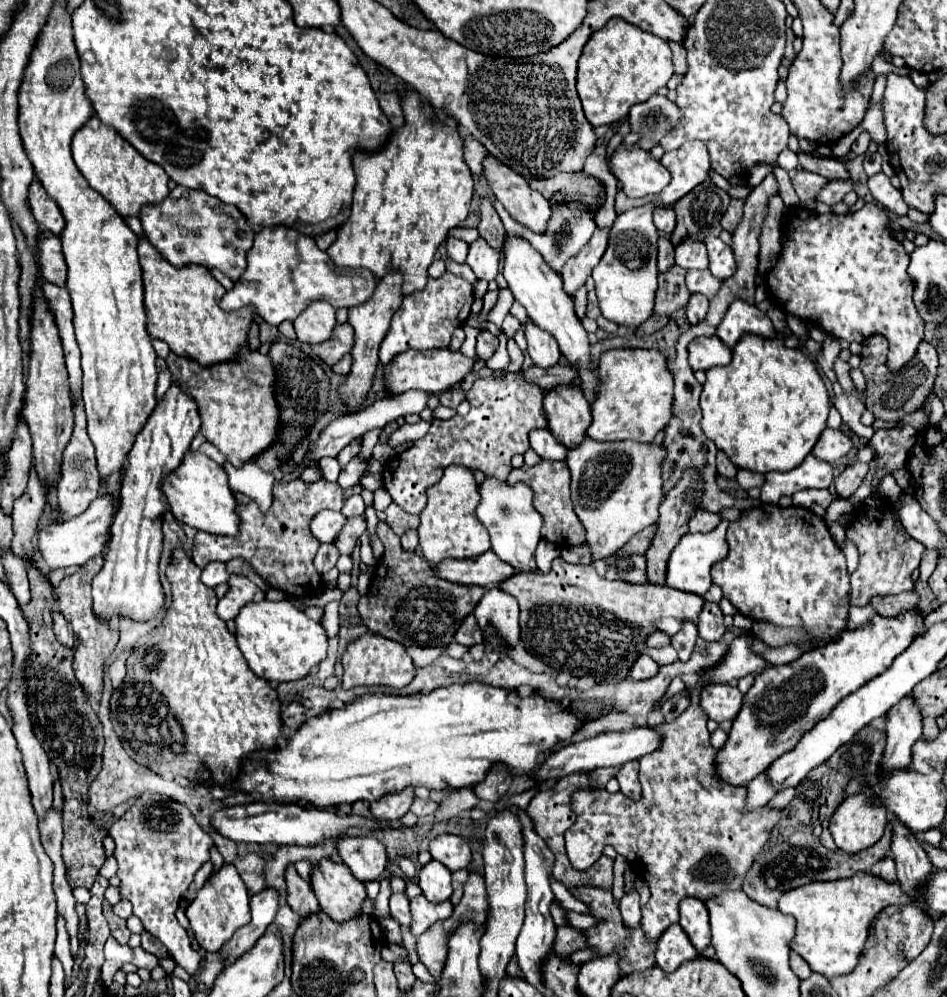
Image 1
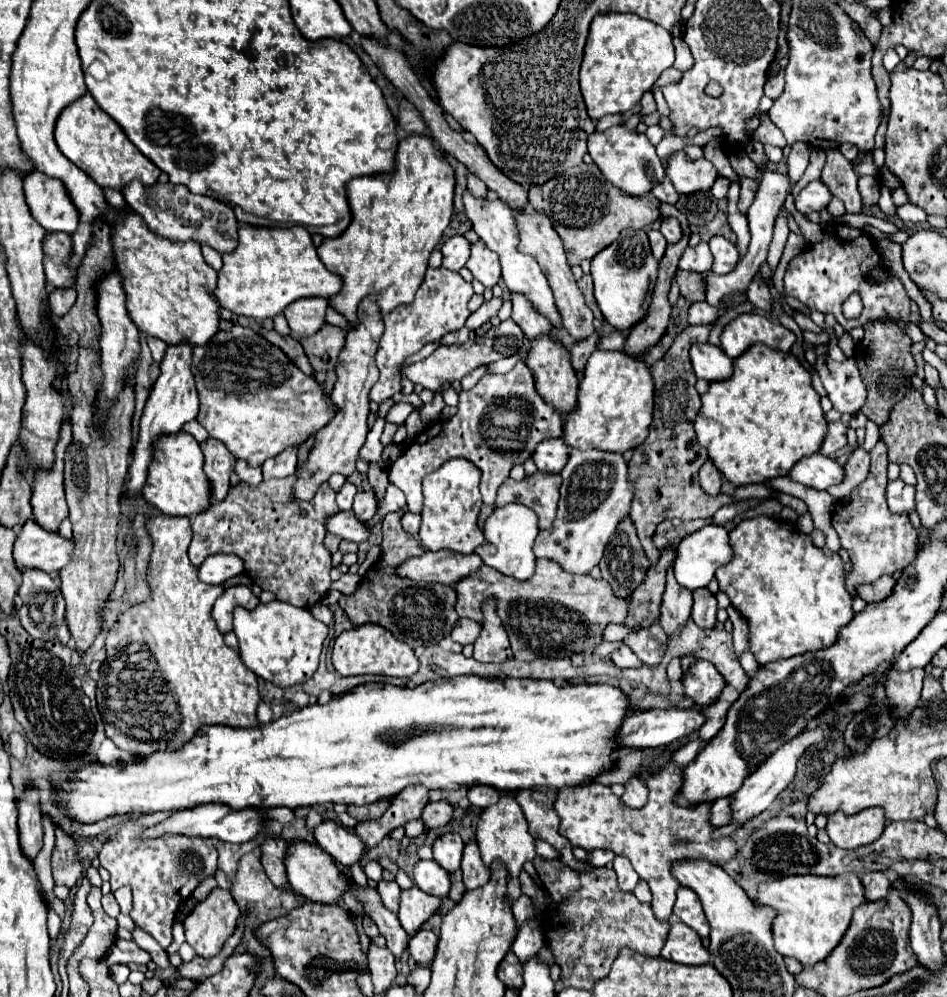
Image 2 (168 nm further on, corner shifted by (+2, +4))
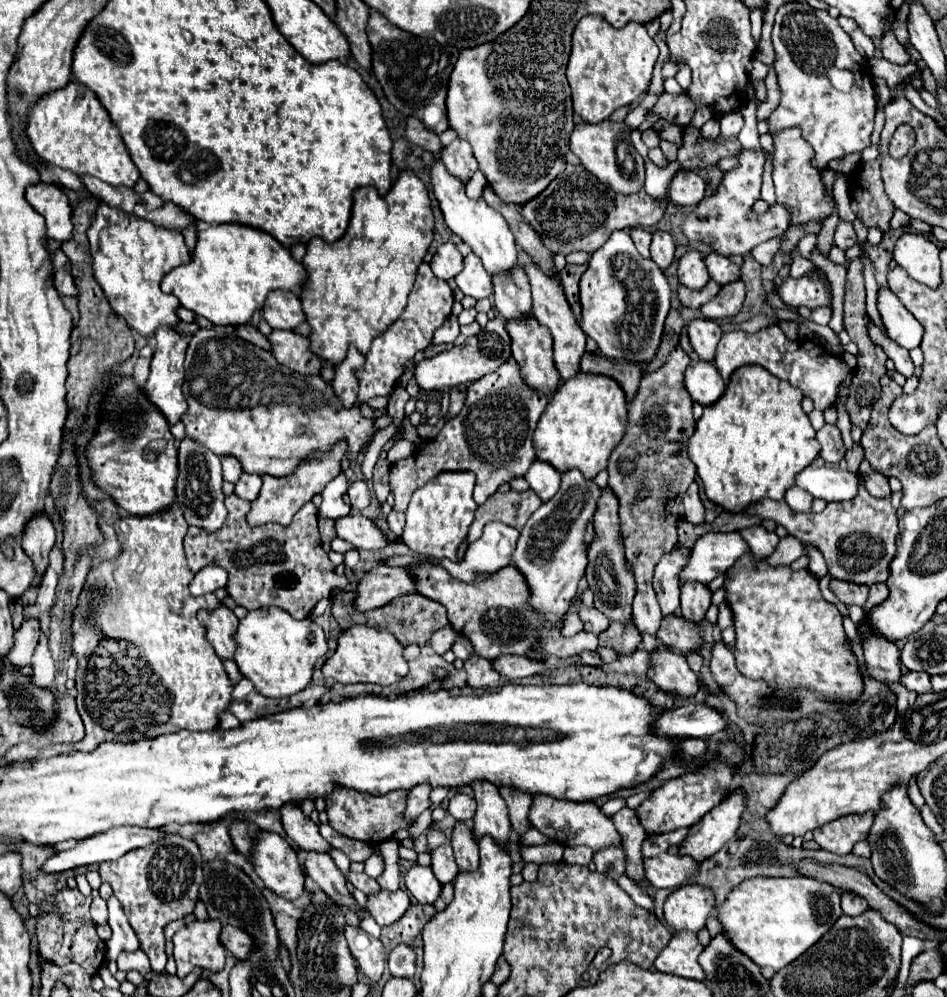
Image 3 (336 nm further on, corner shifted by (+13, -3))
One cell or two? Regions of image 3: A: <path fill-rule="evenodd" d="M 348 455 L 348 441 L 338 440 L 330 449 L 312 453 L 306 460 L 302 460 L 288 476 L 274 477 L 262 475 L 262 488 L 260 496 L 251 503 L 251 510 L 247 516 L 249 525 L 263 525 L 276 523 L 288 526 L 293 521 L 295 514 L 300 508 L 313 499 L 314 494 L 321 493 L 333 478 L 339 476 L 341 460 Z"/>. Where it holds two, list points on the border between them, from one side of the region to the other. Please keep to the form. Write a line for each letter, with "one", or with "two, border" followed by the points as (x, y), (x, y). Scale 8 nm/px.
A: one

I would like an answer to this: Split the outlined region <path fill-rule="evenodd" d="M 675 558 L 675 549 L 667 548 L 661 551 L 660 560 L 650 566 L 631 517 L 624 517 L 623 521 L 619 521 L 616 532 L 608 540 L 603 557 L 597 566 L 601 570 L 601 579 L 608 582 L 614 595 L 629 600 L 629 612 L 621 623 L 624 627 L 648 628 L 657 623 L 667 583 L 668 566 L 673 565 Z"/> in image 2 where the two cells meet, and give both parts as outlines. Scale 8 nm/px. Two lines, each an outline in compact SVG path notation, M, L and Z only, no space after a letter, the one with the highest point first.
M624 517L623 521L619 521L616 532L608 540L603 557L597 566L601 570L601 579L608 582L614 595L618 598L629 600L636 587L643 584L648 568L651 566L644 549L642 549L637 529L635 529L631 517Z
M667 548L661 551L660 560L648 568L643 584L636 587L629 599L629 612L621 623L624 627L648 628L657 623L667 583L668 566L673 565L675 558L675 549Z

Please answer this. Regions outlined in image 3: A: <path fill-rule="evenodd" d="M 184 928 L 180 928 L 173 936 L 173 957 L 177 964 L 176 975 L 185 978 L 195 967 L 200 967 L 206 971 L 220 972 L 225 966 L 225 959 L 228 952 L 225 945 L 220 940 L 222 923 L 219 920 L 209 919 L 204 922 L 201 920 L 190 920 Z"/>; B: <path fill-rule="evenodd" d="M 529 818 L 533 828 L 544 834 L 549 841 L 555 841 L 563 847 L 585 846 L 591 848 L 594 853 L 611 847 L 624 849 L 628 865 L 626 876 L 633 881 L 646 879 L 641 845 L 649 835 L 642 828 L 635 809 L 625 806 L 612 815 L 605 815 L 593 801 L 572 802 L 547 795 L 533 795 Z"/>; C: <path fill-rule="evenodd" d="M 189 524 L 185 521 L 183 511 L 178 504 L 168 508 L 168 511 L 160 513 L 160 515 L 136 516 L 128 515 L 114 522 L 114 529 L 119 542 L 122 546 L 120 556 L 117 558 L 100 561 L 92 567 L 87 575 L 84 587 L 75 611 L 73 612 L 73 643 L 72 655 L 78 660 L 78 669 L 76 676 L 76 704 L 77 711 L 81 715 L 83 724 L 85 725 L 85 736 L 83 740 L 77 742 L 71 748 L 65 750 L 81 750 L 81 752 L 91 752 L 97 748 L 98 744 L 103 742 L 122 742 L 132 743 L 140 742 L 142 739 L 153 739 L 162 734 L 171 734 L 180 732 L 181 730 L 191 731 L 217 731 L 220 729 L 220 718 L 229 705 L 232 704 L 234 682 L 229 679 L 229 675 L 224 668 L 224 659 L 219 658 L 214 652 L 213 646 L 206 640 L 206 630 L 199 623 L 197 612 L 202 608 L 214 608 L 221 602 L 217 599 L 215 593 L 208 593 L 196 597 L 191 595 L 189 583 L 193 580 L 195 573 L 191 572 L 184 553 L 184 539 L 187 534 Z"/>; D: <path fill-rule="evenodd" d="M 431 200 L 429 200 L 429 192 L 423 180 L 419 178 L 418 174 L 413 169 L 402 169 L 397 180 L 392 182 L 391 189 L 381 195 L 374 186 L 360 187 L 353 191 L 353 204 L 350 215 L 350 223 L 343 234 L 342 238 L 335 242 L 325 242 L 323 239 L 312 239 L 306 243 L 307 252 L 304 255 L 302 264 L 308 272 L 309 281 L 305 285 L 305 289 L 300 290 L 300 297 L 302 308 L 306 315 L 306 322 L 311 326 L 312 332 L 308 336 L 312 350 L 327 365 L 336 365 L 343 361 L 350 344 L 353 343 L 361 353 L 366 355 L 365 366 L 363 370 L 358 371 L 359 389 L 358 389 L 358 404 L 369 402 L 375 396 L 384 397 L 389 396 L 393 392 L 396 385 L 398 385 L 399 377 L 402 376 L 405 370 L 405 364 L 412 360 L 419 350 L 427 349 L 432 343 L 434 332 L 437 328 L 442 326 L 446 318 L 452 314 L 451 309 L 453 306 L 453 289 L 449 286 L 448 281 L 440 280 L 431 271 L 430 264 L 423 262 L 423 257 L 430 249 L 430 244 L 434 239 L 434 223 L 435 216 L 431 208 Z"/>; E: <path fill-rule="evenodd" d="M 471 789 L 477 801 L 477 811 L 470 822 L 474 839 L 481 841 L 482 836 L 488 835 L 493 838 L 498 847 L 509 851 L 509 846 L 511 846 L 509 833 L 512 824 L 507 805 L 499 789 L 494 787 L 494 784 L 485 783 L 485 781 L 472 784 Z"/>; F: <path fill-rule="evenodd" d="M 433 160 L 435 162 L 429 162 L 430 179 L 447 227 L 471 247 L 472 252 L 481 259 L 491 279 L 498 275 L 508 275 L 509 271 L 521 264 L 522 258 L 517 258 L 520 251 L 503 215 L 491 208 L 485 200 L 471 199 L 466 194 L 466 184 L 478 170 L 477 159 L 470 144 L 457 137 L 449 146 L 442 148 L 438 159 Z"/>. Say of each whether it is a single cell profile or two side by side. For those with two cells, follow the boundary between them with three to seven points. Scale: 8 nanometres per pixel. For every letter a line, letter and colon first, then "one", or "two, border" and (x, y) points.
A: one
B: two, border (610, 815), (614, 828), (621, 836), (624, 848)
C: one
D: two, border (422, 261), (417, 267), (415, 279), (402, 312), (372, 338), (366, 354)
E: one
F: two, border (437, 159), (450, 172), (465, 185)

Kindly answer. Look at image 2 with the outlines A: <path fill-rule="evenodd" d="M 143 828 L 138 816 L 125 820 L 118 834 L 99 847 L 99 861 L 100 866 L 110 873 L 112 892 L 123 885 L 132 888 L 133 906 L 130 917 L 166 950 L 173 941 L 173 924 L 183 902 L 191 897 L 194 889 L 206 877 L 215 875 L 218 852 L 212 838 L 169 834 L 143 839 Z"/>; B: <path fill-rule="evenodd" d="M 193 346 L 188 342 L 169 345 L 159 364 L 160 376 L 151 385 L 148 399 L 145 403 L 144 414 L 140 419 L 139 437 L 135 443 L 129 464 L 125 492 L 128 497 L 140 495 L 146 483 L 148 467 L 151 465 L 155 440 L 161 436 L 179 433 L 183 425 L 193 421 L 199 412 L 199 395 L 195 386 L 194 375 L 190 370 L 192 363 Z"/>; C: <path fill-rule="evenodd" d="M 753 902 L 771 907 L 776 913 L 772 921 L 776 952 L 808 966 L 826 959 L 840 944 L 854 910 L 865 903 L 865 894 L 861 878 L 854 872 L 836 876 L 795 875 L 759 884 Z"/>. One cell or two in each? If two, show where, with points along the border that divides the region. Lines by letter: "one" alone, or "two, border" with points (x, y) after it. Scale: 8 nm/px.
A: one
B: one
C: one

